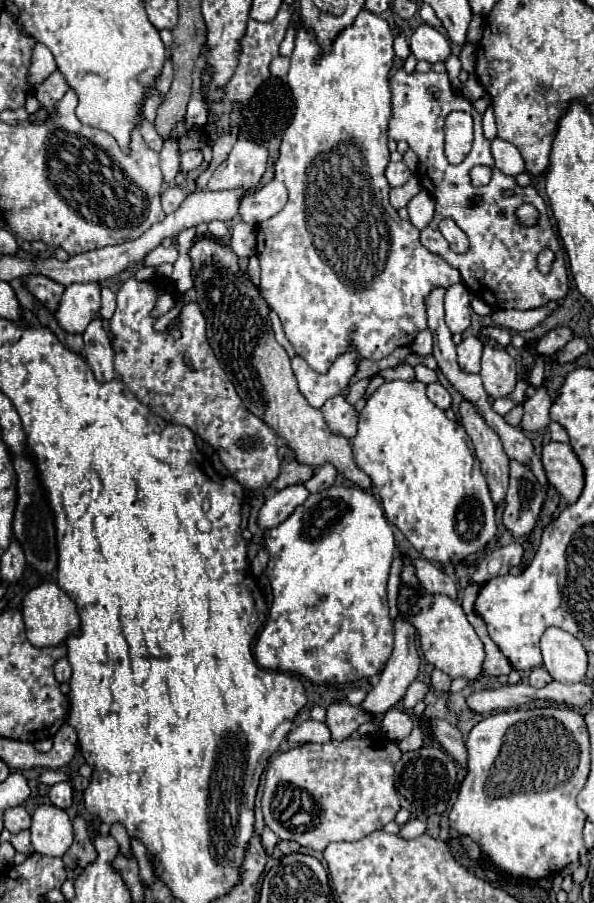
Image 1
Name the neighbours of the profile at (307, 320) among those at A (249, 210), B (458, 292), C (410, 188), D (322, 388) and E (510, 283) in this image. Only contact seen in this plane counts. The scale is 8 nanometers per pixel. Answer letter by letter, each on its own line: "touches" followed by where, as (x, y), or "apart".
A: touches (284, 205)
B: touches (453, 285)
C: touches (389, 200)
D: touches (333, 361)
E: touches (439, 255)

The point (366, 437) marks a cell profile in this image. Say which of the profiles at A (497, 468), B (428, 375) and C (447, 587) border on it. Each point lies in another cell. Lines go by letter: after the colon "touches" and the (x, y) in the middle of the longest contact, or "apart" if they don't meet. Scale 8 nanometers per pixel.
A: touches (478, 463)
B: touches (421, 382)
C: touches (430, 560)

